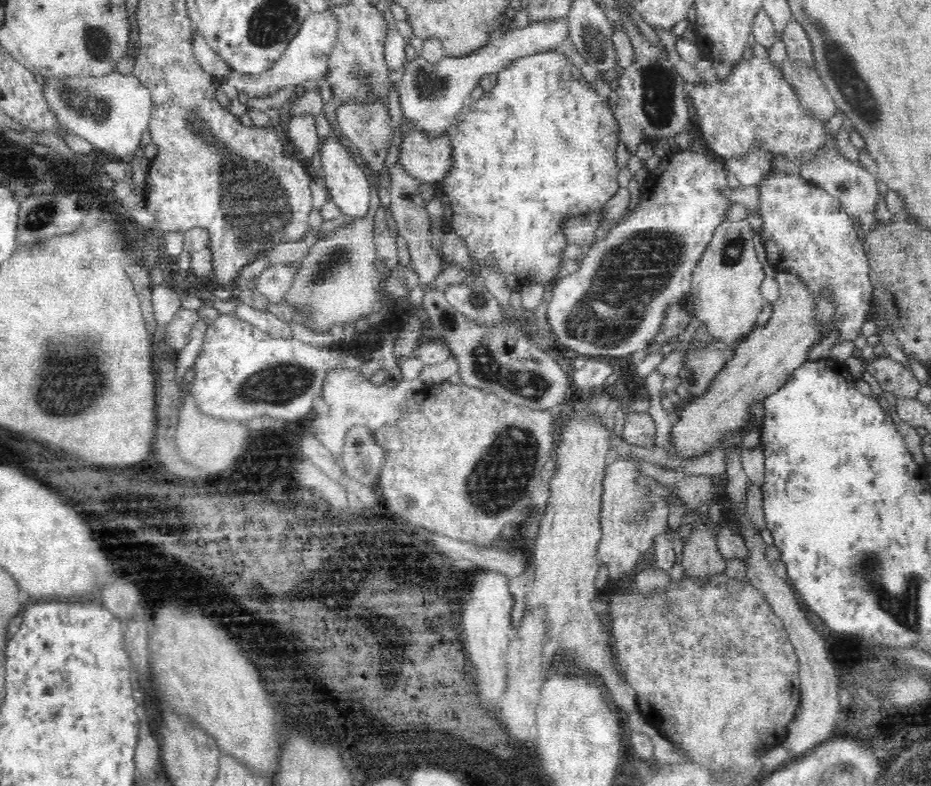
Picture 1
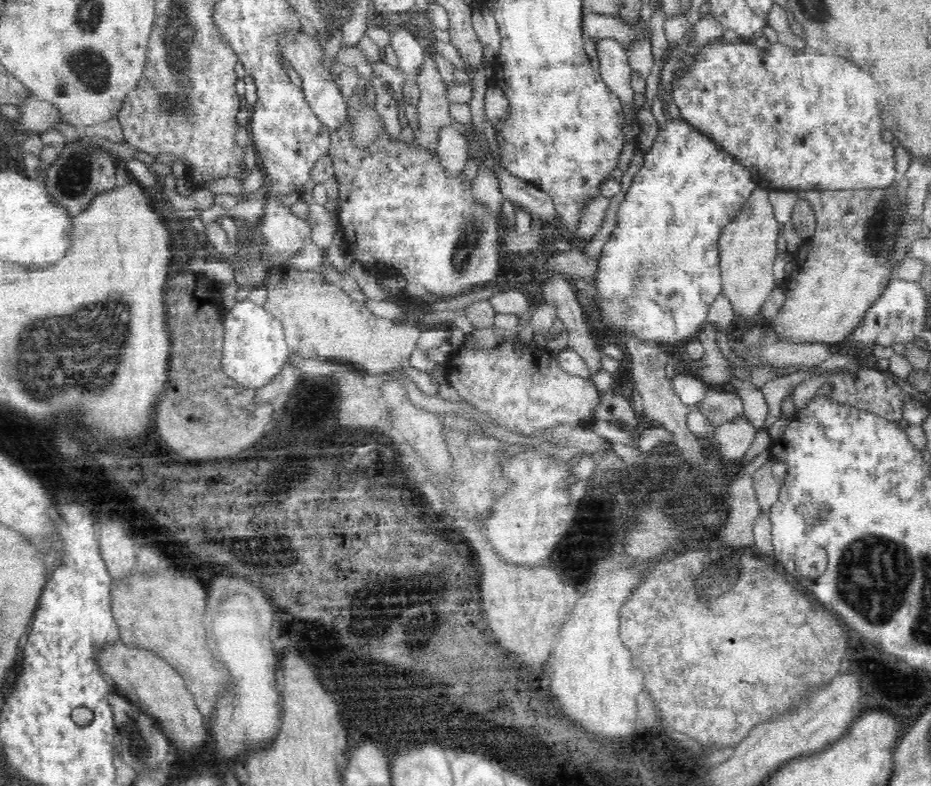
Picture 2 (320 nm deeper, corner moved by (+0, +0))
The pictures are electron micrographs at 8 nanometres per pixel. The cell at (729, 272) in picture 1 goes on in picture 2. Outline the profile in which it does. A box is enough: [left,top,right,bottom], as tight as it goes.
[718,186,780,318]

